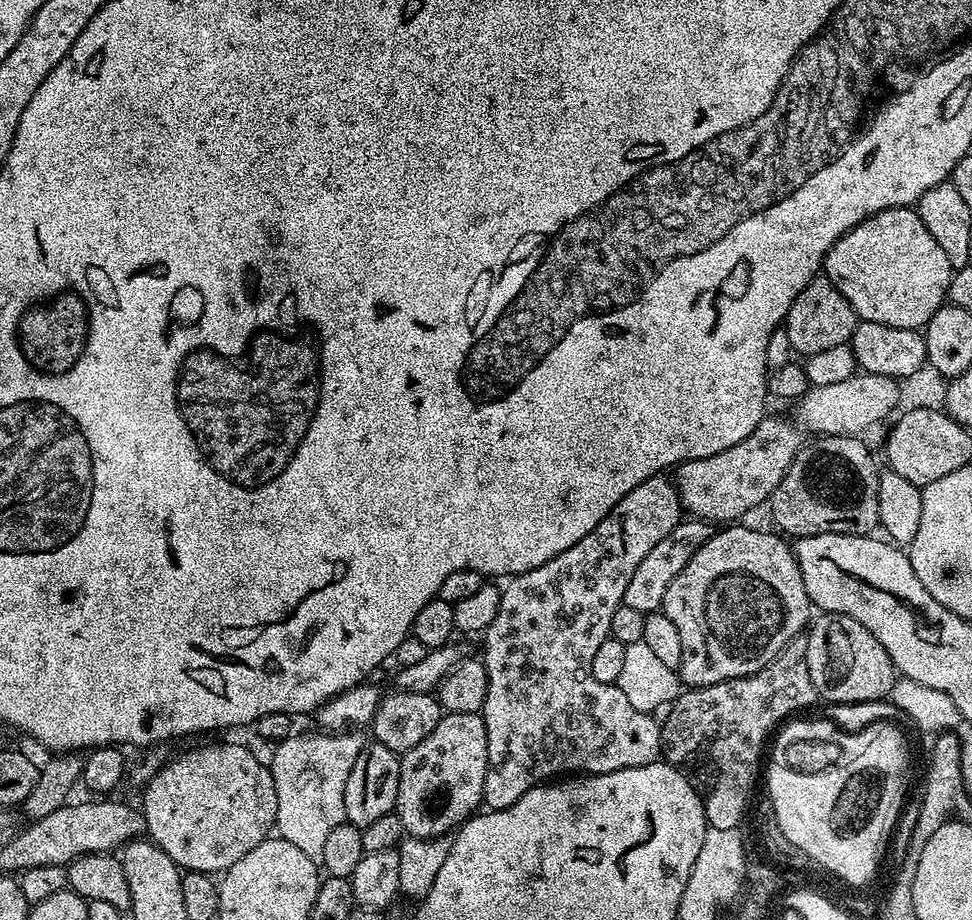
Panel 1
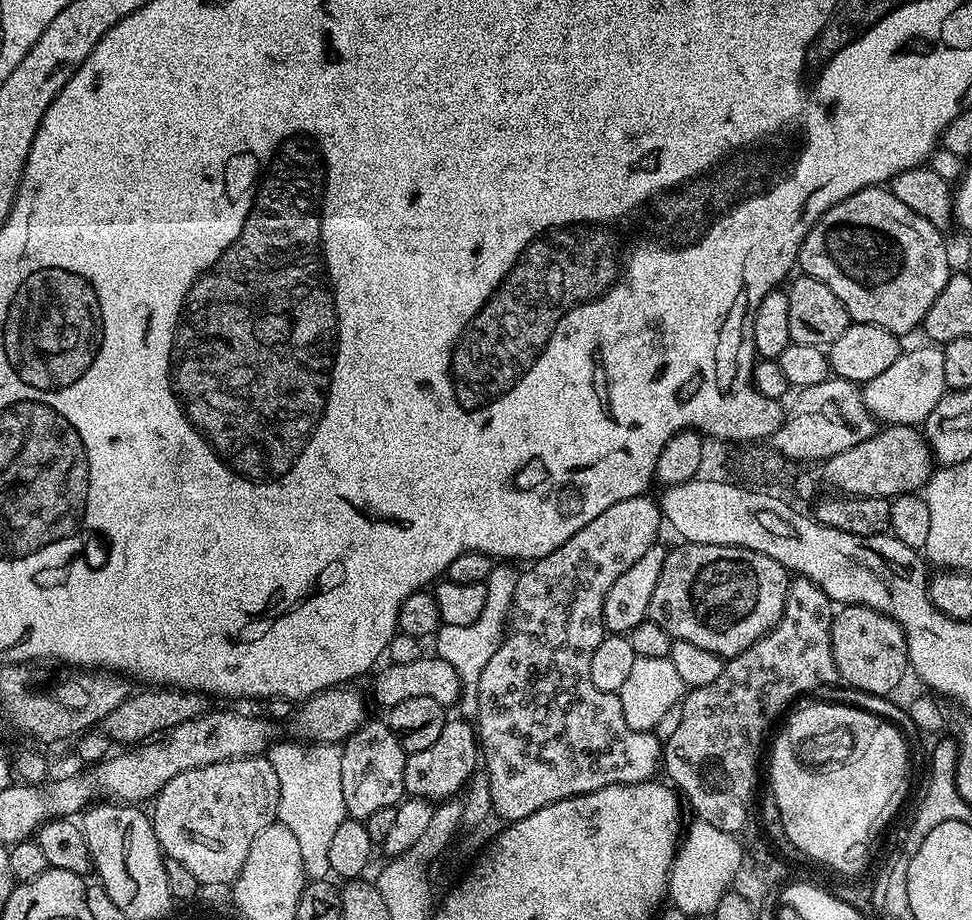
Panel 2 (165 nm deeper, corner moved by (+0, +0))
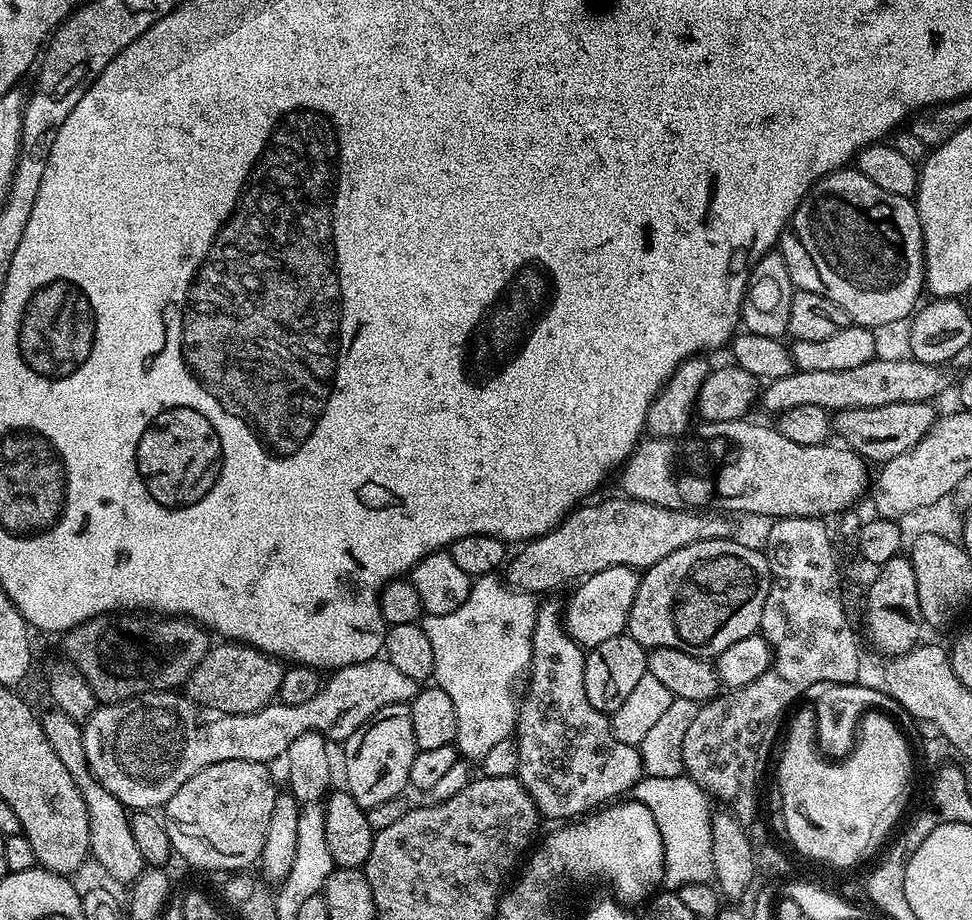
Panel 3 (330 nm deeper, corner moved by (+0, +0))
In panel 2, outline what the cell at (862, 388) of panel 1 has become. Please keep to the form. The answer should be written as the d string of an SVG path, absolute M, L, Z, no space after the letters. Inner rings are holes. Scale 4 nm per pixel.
M927 346L928 348L916 348L913 352L901 351L899 358L890 365L885 372L878 374L878 378L870 378L868 384L863 385L862 395L866 410L875 416L881 425L891 426L894 424L923 425L924 420L938 406L938 402L946 394L946 374L942 367L944 349L940 346Z

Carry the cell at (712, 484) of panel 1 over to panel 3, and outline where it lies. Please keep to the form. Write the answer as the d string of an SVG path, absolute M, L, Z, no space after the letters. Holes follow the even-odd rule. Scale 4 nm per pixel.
M927 400L894 402L890 406L873 408L845 408L834 416L834 428L845 445L863 456L865 461L883 462L906 454L930 431L938 419L937 405Z

